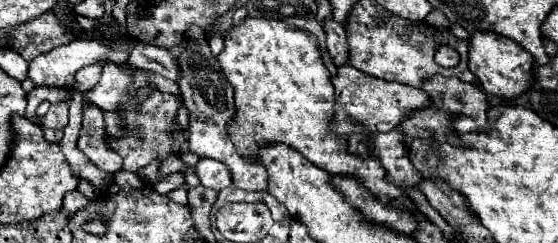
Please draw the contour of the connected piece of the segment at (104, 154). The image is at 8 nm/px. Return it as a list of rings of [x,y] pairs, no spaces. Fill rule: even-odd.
[[[94,104],[88,112],[84,112],[78,148],[106,174],[116,174],[122,168],[122,158],[114,154],[104,140],[104,116]]]

